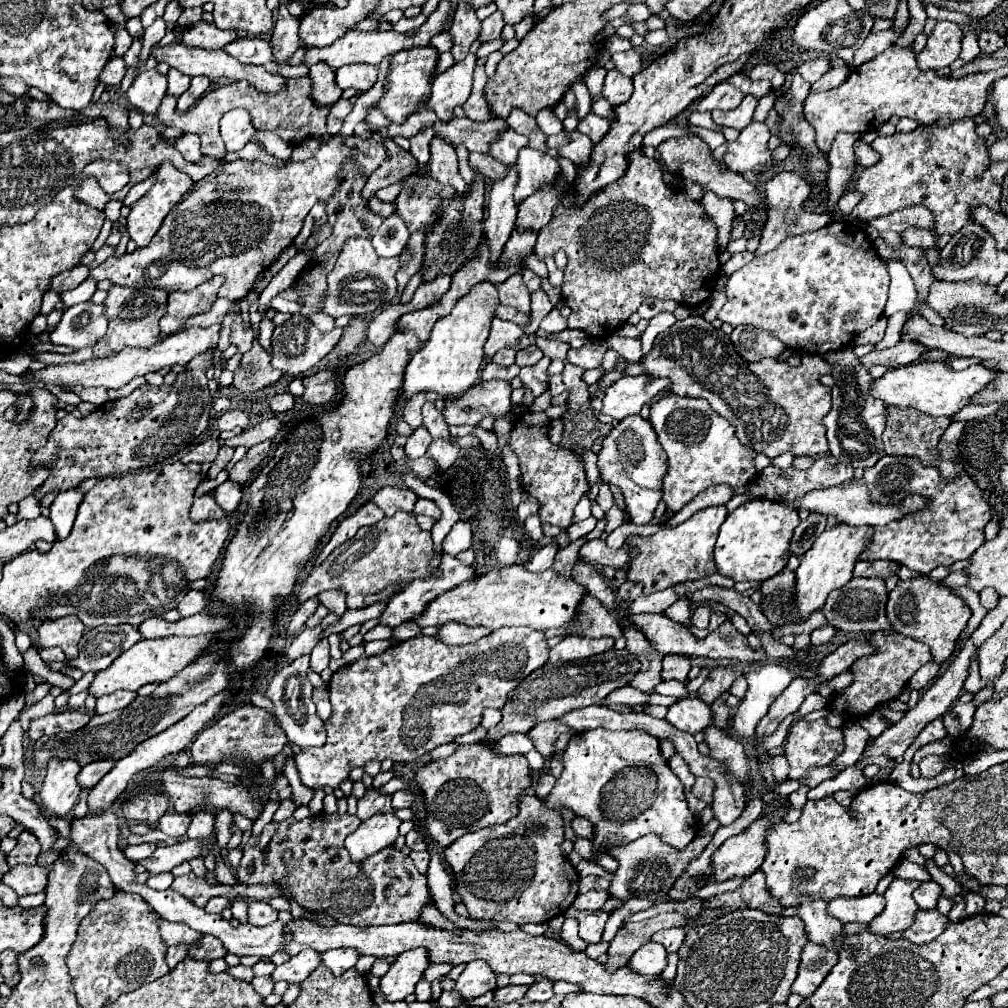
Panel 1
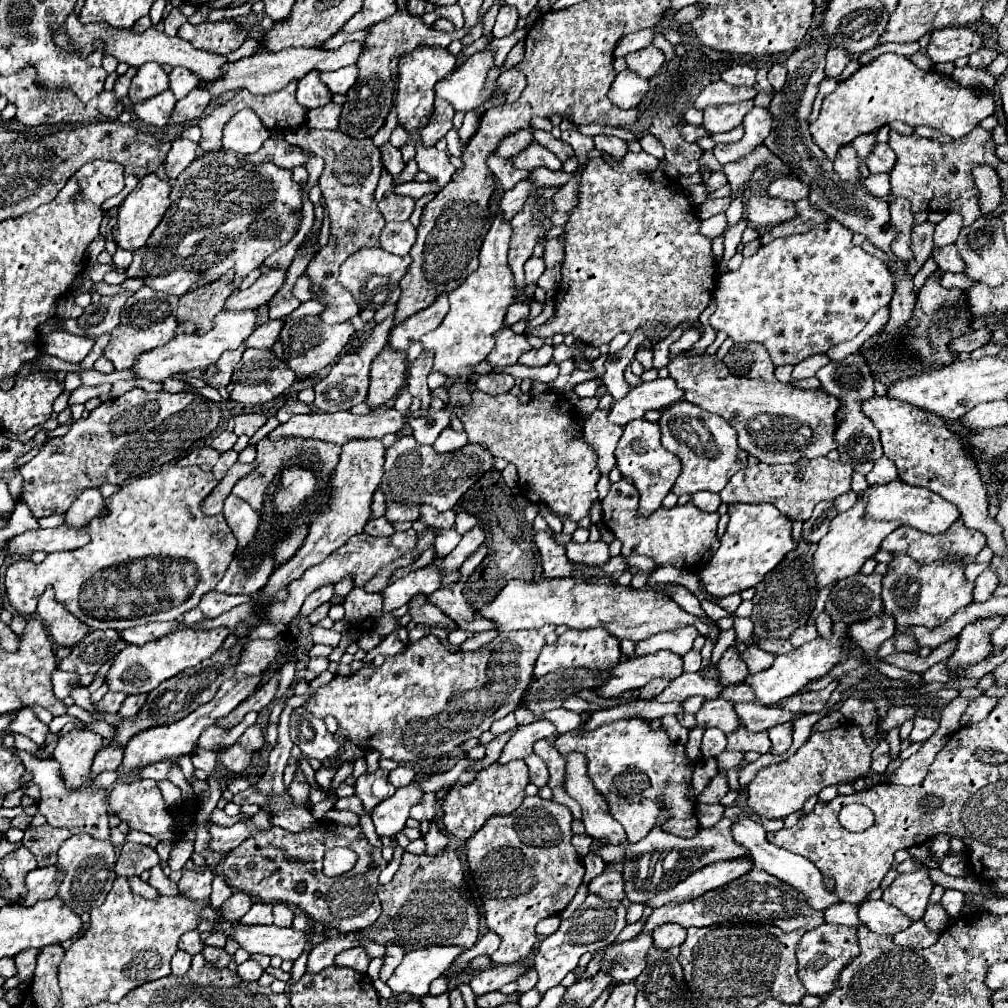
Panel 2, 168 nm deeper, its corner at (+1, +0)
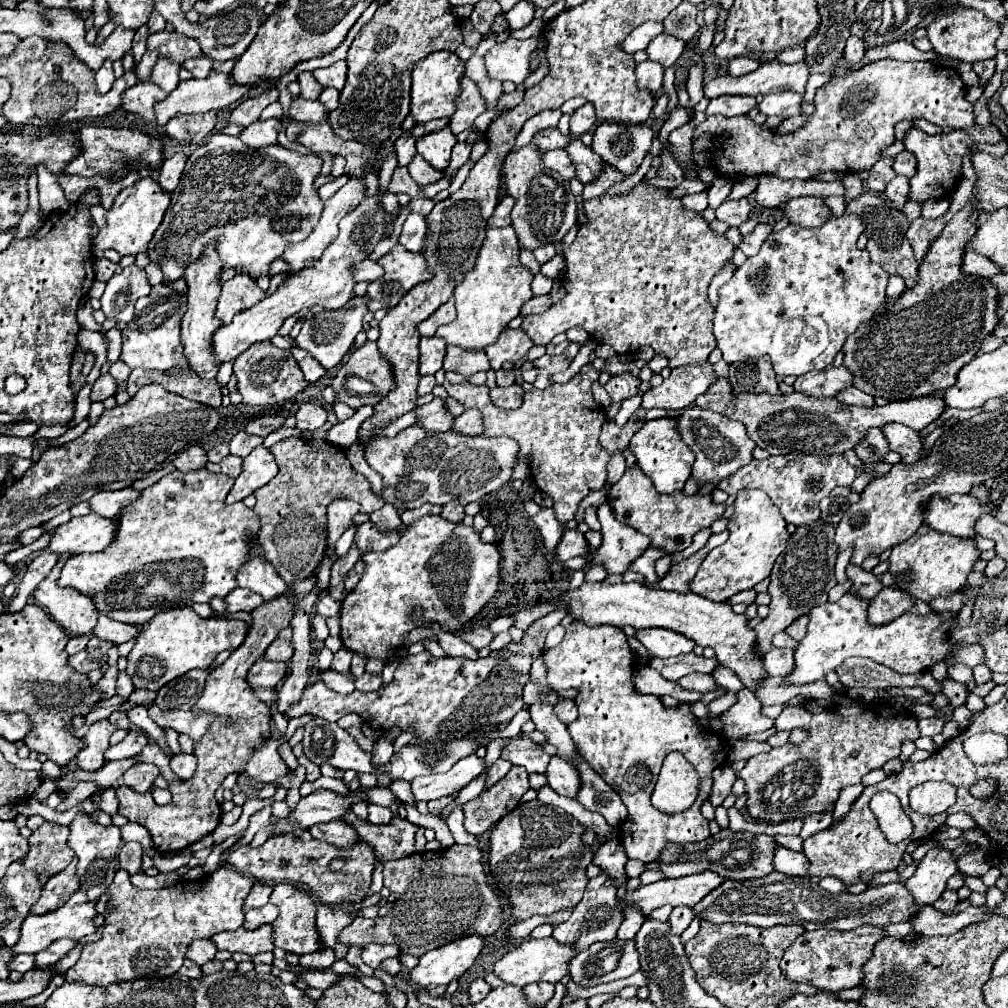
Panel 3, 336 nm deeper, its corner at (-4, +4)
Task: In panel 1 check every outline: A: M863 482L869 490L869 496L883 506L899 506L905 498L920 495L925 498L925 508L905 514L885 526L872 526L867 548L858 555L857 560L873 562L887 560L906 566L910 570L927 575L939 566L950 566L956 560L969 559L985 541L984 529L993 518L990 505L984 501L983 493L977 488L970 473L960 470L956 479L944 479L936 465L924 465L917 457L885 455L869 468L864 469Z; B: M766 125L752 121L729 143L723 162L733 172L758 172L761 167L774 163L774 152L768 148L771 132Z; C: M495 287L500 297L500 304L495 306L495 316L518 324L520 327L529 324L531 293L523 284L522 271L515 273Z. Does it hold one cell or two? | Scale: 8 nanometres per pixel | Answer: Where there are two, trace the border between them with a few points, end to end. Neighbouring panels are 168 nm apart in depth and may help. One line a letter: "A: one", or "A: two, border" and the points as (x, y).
A: one
B: one
C: two, border (500, 304), (516, 307), (529, 317)

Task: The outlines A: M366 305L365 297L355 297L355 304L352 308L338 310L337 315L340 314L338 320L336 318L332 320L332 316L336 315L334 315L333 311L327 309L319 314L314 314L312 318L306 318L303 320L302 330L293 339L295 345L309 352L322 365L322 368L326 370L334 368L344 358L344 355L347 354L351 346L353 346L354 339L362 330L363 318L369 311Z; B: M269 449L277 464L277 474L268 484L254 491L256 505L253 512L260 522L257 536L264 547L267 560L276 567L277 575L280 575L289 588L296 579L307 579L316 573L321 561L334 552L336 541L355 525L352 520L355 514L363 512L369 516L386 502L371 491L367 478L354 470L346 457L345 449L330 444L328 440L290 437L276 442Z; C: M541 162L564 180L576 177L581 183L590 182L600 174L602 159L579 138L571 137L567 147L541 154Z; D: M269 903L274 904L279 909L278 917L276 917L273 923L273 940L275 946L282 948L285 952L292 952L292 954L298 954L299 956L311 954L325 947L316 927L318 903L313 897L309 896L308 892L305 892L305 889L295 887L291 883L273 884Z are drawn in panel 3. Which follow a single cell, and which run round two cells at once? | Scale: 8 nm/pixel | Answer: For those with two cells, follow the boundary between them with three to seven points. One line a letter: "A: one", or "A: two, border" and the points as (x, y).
A: one
B: two, border (359, 511), (359, 504), (346, 497), (336, 497), (326, 507), (323, 558)
C: two, border (564, 148), (570, 158), (575, 176)
D: one

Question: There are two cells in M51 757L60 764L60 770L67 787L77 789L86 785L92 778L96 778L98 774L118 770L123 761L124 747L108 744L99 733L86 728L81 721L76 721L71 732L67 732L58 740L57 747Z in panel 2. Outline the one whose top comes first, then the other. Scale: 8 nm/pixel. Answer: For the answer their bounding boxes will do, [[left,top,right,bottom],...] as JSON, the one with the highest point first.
[[51,721,104,788],[91,744,124,778]]

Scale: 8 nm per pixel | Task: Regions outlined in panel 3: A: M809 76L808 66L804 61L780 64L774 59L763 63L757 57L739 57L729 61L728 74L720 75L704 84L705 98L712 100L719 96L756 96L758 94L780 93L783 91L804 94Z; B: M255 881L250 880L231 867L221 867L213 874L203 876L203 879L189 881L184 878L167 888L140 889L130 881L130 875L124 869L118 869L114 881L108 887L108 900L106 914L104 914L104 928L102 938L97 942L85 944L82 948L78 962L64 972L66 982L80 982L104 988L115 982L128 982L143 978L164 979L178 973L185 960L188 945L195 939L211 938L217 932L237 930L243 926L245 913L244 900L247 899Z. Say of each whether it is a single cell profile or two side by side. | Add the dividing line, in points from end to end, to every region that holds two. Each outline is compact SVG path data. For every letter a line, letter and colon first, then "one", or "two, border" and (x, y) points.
A: two, border (762, 62), (756, 69), (746, 74), (739, 76), (728, 75)
B: one

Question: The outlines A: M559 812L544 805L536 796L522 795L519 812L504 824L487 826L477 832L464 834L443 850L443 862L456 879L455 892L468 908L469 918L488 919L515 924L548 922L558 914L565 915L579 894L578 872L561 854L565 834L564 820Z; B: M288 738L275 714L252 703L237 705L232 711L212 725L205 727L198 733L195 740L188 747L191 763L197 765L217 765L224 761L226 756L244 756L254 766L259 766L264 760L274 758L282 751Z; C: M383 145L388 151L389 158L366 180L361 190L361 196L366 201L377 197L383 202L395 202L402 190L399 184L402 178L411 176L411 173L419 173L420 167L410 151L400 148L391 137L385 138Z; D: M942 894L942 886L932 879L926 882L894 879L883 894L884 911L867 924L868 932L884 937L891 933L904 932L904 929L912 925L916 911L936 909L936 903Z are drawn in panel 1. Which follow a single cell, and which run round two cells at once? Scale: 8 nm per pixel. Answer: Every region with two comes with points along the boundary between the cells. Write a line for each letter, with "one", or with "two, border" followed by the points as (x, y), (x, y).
A: one
B: one
C: two, border (399, 182), (389, 183), (378, 189), (374, 194), (375, 196)
D: two, border (921, 882), (912, 892), (913, 900), (919, 909)

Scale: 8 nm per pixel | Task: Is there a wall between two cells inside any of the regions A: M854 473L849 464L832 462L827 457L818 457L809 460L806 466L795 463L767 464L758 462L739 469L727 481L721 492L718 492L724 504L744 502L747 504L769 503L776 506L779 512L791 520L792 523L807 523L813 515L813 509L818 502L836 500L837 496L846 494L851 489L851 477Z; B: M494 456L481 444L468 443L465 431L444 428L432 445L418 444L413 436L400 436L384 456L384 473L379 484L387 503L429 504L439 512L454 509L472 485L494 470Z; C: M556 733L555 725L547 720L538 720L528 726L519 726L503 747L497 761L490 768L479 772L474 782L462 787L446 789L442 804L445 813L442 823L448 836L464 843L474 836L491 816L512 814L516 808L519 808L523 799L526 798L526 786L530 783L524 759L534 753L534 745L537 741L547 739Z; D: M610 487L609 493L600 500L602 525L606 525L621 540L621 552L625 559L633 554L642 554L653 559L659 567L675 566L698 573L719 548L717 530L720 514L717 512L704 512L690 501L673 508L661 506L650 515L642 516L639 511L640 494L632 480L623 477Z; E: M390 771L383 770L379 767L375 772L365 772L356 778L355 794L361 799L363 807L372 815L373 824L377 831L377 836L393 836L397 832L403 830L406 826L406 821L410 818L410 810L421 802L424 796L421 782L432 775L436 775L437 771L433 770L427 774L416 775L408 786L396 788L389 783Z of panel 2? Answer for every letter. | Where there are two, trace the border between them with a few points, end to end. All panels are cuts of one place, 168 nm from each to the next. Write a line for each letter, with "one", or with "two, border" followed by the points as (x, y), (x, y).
A: one
B: two, border (468, 443), (456, 450), (444, 452), (437, 452), (432, 444)
C: two, border (523, 760), (518, 758), (506, 763), (496, 762)
D: one
E: two, border (396, 789), (390, 796), (378, 803), (371, 813)

